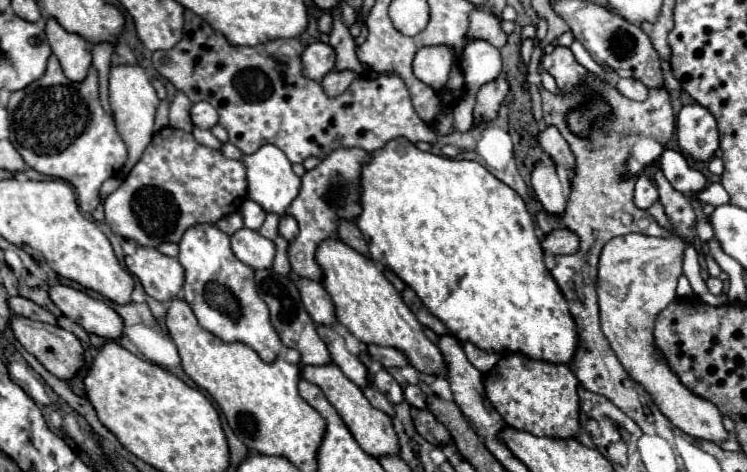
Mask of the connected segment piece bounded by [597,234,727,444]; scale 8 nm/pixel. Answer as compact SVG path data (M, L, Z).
M625 234L611 238L599 256L597 274L601 330L625 372L647 390L655 406L673 426L691 438L719 444L727 438L727 430L721 424L721 412L713 402L689 392L689 388L681 384L653 340L655 316L677 298L675 288L683 274L683 252L687 244L689 242L679 236L651 238L645 234Z

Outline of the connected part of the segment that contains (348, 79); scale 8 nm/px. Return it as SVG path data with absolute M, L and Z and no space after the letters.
M345 70L345 72L329 72L321 80L321 86L323 86L323 90L325 90L325 94L329 98L335 98L335 96L343 94L353 80L355 80L355 74L349 72L349 70Z

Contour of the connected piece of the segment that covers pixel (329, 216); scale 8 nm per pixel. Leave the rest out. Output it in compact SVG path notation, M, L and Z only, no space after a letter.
M337 148L319 166L301 176L301 192L289 206L299 222L299 236L289 244L289 262L299 278L321 282L323 272L315 262L317 246L323 240L339 240L339 220L357 220L361 214L361 170L371 154L363 148Z

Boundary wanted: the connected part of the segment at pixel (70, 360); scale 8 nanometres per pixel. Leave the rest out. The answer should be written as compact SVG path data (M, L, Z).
M13 316L11 320L11 328L17 336L17 340L21 342L21 346L33 354L53 376L61 378L61 380L71 380L73 376L79 374L79 370L83 368L85 360L83 360L83 346L81 342L77 340L75 334L67 332L67 330L61 330L59 326L49 326L45 322L35 322L35 320L29 320L29 318L21 318L21 316Z

